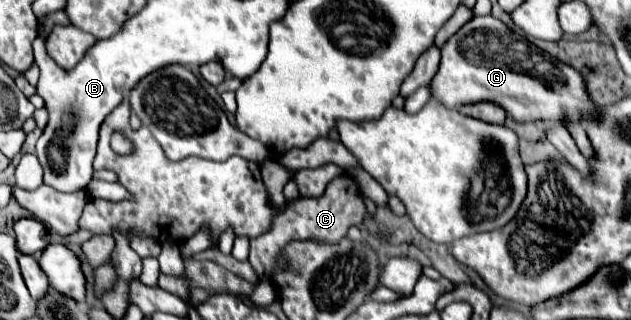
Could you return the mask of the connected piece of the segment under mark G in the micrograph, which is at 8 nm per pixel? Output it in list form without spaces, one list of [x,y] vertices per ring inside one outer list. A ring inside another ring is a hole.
[[[477,16],[469,20],[447,40],[441,48],[439,72],[431,80],[431,96],[451,110],[465,104],[495,102],[517,122],[583,122],[591,120],[591,112],[597,108],[587,94],[583,76],[573,66],[539,50],[493,16]]]

